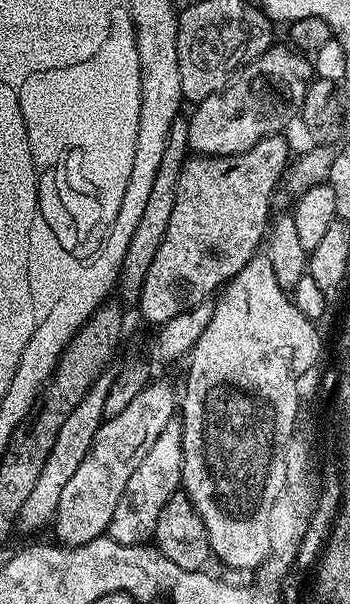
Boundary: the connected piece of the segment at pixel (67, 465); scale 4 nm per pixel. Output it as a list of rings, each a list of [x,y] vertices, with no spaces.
[[[104,371],[101,373],[84,395],[84,399],[76,405],[74,411],[64,421],[56,441],[54,441],[54,447],[52,447],[44,468],[42,468],[38,484],[34,487],[34,491],[30,491],[30,496],[26,498],[26,503],[22,506],[22,511],[18,515],[16,529],[19,532],[36,533],[39,529],[44,528],[47,524],[49,526],[53,522],[58,511],[58,503],[62,503],[62,491],[66,487],[66,482],[82,465],[82,460],[93,445],[94,435],[97,434],[105,420],[106,399],[102,399],[102,397],[104,397],[108,383],[113,383],[113,381],[114,377],[111,372]]]

